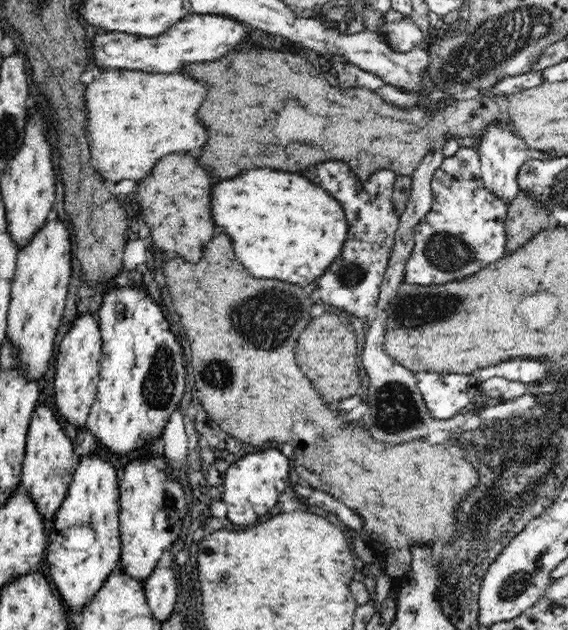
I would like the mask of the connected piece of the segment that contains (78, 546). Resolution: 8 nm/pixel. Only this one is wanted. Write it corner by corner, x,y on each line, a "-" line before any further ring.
104,454
82,456
68,493
48,526
47,569
70,614
82,611
120,565
119,485
116,469

